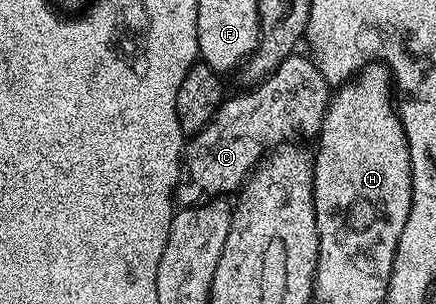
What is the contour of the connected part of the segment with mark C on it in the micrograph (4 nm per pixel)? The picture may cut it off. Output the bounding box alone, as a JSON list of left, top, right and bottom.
[175,53,331,207]

